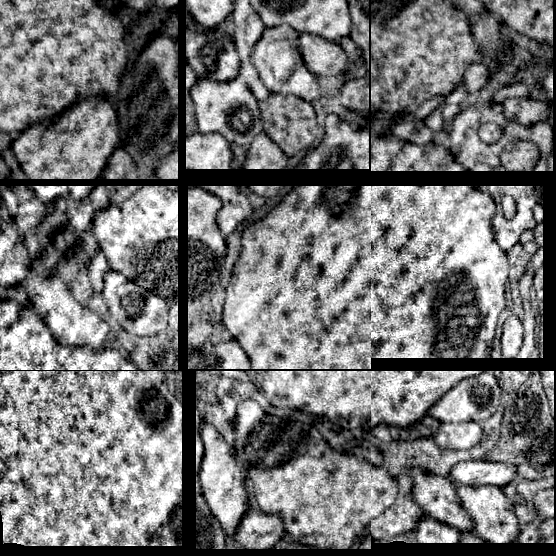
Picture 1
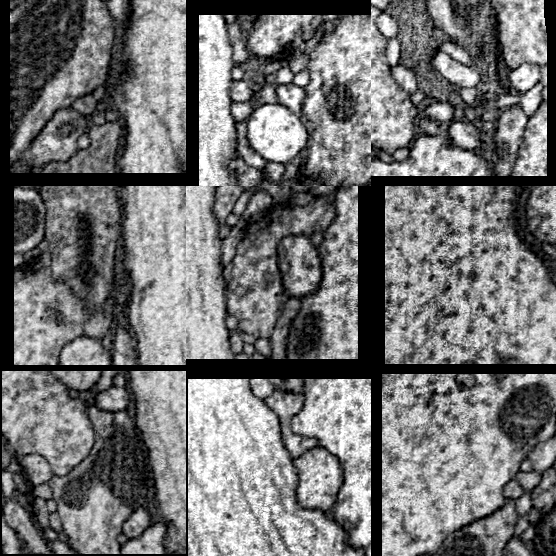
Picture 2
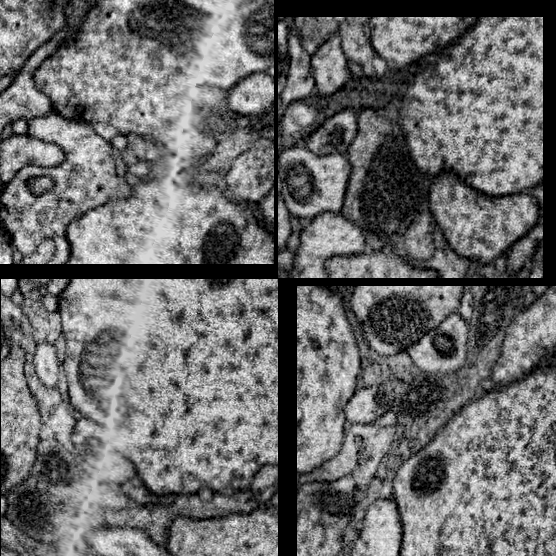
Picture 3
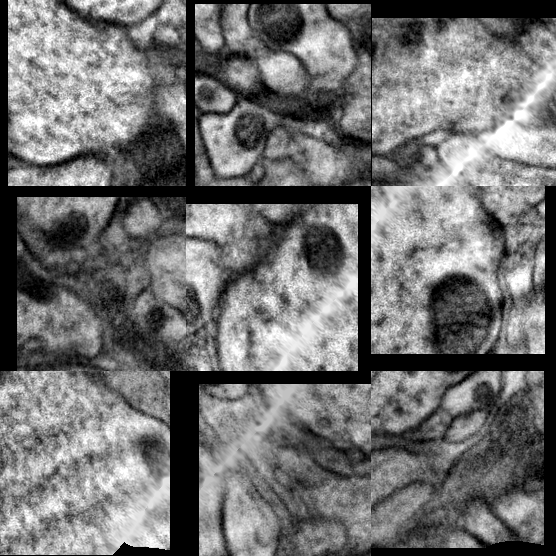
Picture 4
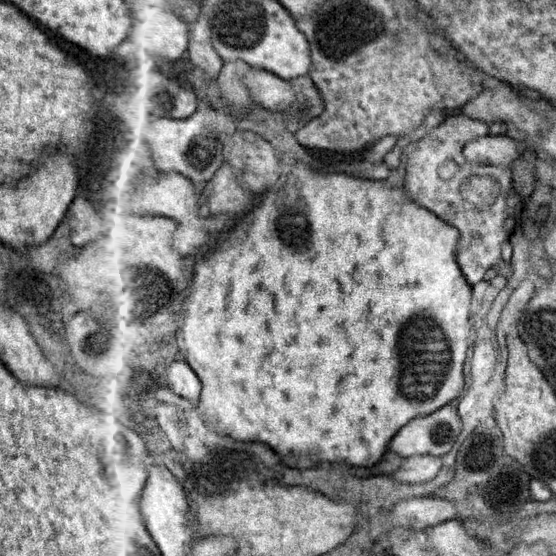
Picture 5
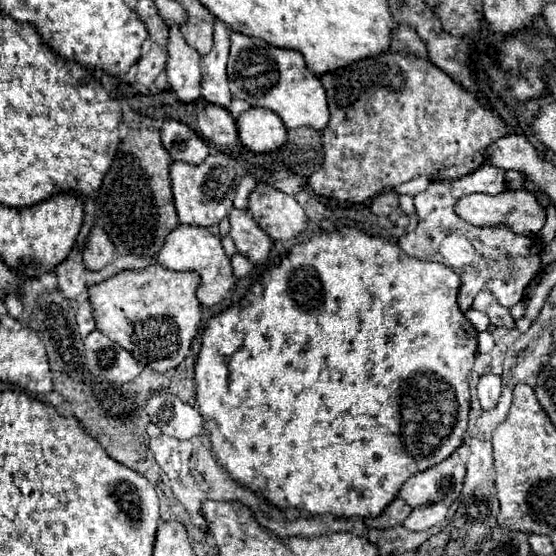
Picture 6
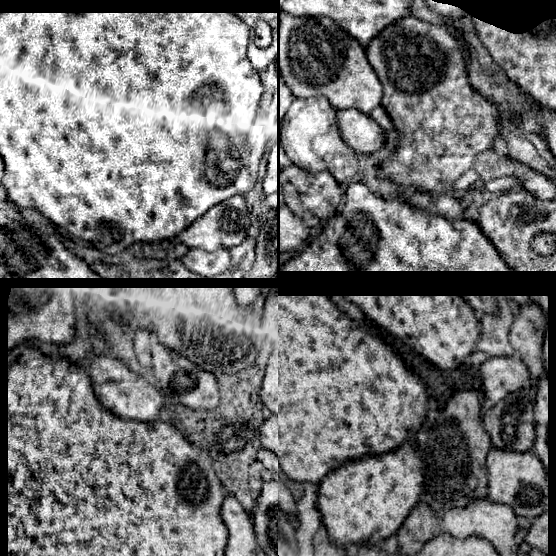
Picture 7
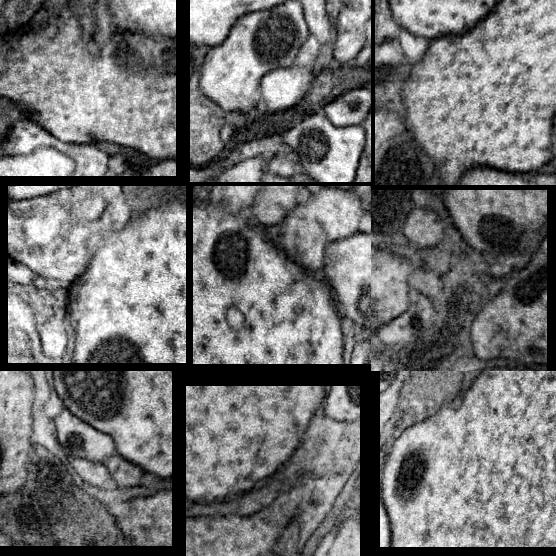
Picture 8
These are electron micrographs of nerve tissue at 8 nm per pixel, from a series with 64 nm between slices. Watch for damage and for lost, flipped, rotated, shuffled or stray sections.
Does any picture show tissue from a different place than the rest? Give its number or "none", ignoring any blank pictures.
2

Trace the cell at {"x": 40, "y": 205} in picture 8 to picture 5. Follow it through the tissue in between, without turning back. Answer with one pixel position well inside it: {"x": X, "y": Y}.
{"x": 483, "y": 231}

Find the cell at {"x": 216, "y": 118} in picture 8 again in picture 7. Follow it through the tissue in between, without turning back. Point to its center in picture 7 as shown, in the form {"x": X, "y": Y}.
{"x": 442, "y": 123}

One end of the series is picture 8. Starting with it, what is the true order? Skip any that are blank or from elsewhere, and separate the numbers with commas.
8, 4, 6, 3, 5, 1, 7

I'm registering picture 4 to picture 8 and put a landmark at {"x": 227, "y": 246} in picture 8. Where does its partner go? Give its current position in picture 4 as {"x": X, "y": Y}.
{"x": 326, "y": 241}

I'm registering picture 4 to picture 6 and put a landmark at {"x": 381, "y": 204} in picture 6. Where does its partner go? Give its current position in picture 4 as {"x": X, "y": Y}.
{"x": 404, "y": 156}

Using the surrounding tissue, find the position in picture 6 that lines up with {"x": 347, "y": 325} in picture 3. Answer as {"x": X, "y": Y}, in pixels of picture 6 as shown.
{"x": 201, "y": 341}

